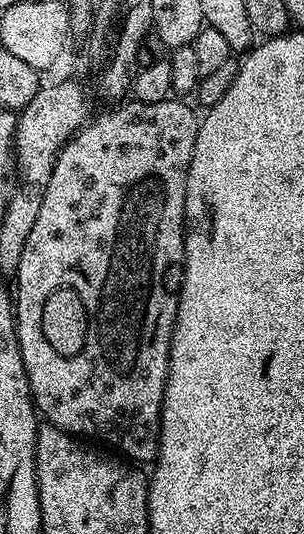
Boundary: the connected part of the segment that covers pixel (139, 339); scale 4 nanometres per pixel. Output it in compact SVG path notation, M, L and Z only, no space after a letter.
M182 100L165 102L123 101L107 114L91 117L58 152L54 167L50 170L44 196L40 200L40 212L24 250L20 252L16 279L16 329L18 347L24 364L26 379L30 385L30 396L41 417L49 425L60 428L82 440L95 438L115 446L122 455L135 463L153 463L158 456L158 425L162 419L162 401L166 387L166 373L170 363L170 337L174 331L174 318L178 314L178 288L182 285L182 257L184 256L184 196L186 195L186 173L192 160L192 152L198 135L197 117L186 114Z

